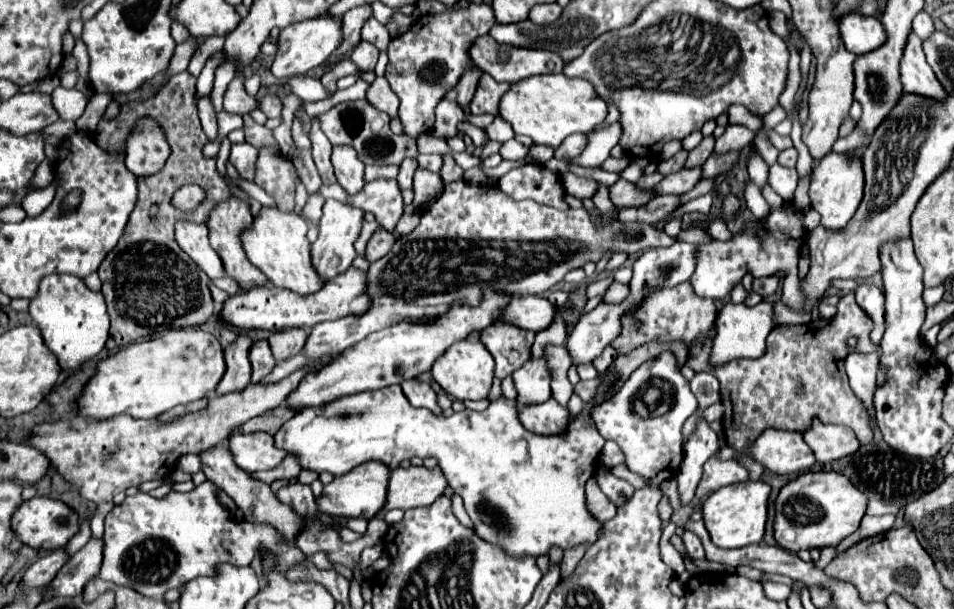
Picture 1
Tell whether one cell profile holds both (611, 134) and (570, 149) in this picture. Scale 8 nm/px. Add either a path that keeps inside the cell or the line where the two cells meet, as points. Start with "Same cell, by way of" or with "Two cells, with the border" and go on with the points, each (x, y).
Two cells, with the border (573, 160), (582, 154), (584, 147), (587, 145), (587, 137), (585, 136), (585, 134)

